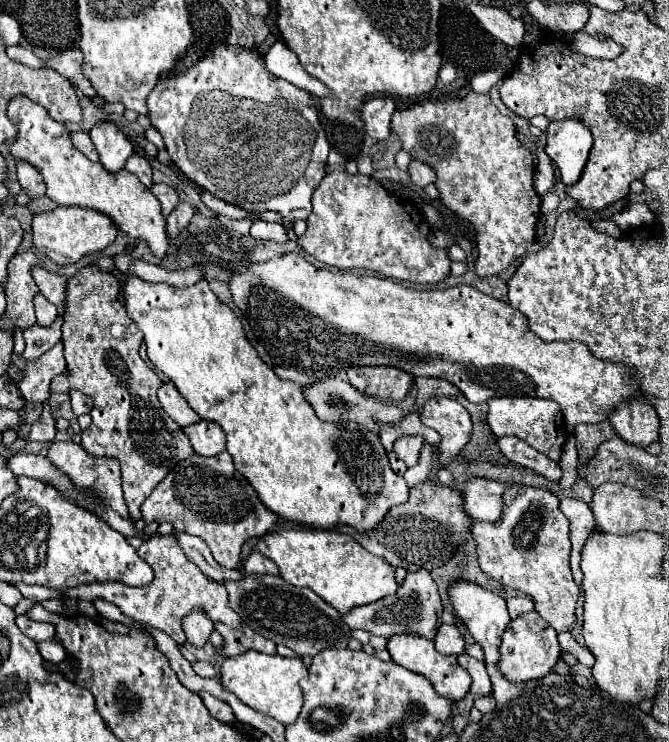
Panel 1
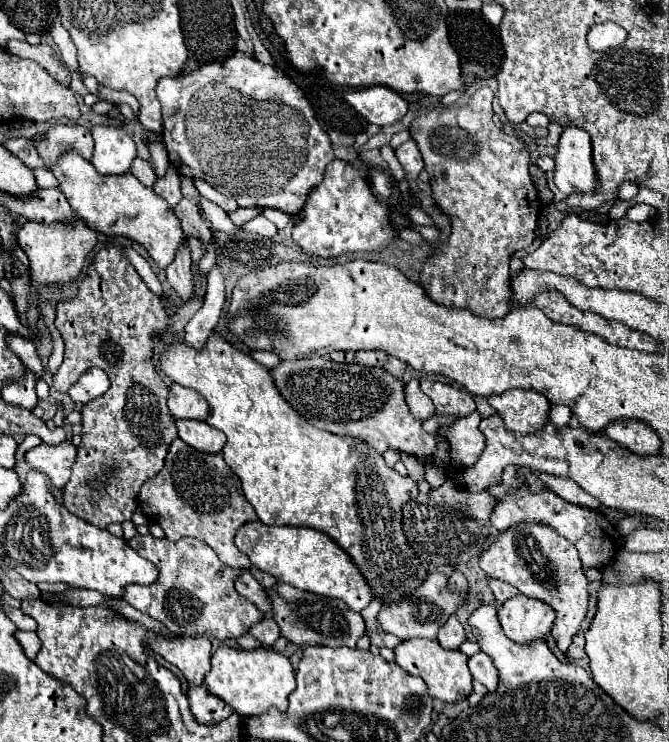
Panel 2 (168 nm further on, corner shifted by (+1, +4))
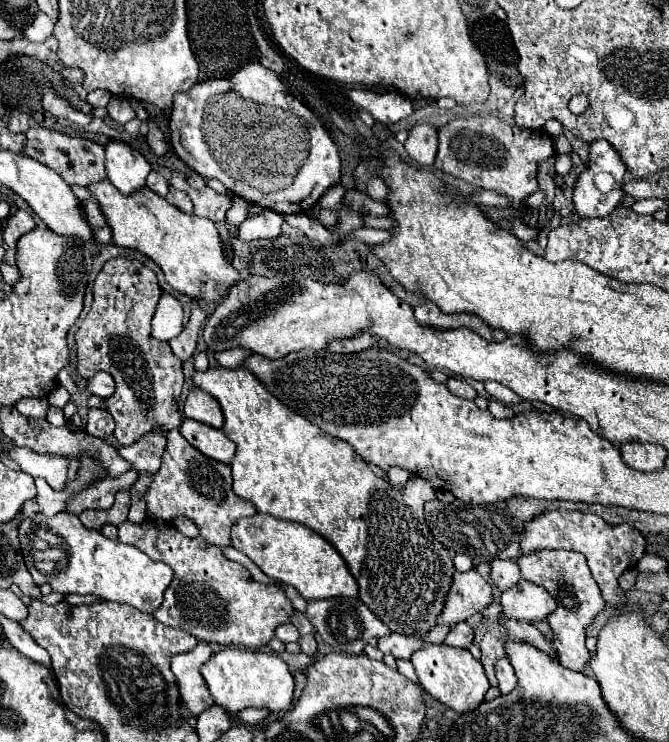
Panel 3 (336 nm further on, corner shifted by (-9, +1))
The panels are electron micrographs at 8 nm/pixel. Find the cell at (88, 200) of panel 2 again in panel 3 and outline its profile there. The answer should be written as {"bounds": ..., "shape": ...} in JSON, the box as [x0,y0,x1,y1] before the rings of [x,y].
{"bounds":[88,179,238,301],"shape":[[[104,179],[96,185],[88,185],[88,191],[98,201],[100,211],[112,229],[112,241],[120,247],[138,249],[156,261],[164,271],[166,281],[176,291],[204,301],[220,301],[228,287],[236,283],[238,273],[224,257],[218,231],[210,219],[182,213],[148,187],[122,195],[108,179]]]}

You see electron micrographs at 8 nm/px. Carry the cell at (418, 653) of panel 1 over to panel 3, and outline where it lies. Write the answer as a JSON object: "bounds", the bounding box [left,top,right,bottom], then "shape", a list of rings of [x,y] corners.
{"bounds":[412,645,490,711],"shape":[[[426,645],[418,649],[412,655],[412,665],[416,669],[418,681],[436,701],[444,703],[446,707],[452,707],[454,711],[472,711],[482,701],[486,691],[490,689],[490,683],[484,675],[484,669],[478,659],[472,657],[468,649],[448,647],[448,645]]]}

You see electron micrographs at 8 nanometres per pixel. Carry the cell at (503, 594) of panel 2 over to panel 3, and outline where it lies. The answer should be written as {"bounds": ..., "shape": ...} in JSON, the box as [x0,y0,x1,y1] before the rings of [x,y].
{"bounds":[490,561,522,591],"shape":[[[492,561],[490,563],[492,571],[490,571],[490,577],[494,581],[494,585],[502,591],[502,589],[512,589],[512,585],[518,585],[518,581],[522,579],[520,577],[520,569],[514,561]]]}

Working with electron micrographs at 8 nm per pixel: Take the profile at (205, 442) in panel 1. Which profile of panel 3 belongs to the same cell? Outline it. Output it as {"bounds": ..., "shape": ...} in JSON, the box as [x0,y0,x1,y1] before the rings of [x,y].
{"bounds":[180,419,234,465],"shape":[[[186,419],[180,427],[180,433],[200,453],[208,455],[210,459],[216,459],[220,463],[230,465],[230,461],[234,457],[234,443],[220,429],[214,429],[210,425]]]}

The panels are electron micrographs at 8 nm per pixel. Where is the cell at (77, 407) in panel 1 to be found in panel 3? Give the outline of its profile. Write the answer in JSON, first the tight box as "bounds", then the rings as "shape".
{"bounds":[88,371,114,399],"shape":[[[100,371],[100,373],[96,373],[94,377],[88,379],[88,391],[92,395],[98,395],[98,397],[106,399],[114,393],[114,379],[108,373]]]}

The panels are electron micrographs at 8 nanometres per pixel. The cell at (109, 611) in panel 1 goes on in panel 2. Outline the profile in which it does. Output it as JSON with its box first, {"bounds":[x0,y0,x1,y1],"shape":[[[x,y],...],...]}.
{"bounds":[188,684,232,726],"shape":[[[204,684],[202,686],[190,686],[188,690],[190,690],[188,692],[190,712],[198,724],[212,726],[212,724],[218,724],[220,720],[224,720],[232,714],[232,710],[220,698],[214,698],[212,694],[208,694]]]}

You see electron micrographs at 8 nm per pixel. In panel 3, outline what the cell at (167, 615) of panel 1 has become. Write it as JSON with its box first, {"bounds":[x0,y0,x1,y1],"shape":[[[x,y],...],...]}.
{"bounds":[118,521,292,649],"shape":[[[124,521],[118,525],[118,539],[138,547],[150,559],[172,567],[174,579],[164,593],[164,605],[154,613],[164,625],[184,629],[198,641],[258,649],[274,637],[276,625],[290,621],[292,603],[280,593],[280,587],[258,583],[244,565],[230,561],[202,537],[190,539],[166,523],[132,525]]]}

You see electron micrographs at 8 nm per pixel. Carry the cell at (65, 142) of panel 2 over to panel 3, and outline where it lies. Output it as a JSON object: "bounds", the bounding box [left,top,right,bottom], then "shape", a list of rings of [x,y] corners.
{"bounds":[24,127,106,187],"shape":[[[44,127],[28,129],[26,131],[24,155],[48,165],[56,173],[60,173],[60,177],[70,185],[84,185],[86,187],[86,185],[96,183],[96,181],[106,177],[106,171],[104,171],[104,147],[102,145],[98,145],[98,143],[94,143],[90,139],[68,137],[68,135],[64,135],[60,131],[54,131],[54,129],[44,129]]]}

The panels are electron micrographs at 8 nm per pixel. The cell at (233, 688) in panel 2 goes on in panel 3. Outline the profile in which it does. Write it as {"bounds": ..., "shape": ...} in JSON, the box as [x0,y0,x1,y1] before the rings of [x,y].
{"bounds":[202,647,294,713],"shape":[[[226,647],[214,653],[202,665],[202,677],[208,683],[208,689],[214,697],[214,703],[226,707],[230,713],[238,713],[246,707],[260,707],[272,713],[288,711],[292,707],[292,693],[294,693],[294,677],[288,665],[274,653],[240,649],[240,647]]]}

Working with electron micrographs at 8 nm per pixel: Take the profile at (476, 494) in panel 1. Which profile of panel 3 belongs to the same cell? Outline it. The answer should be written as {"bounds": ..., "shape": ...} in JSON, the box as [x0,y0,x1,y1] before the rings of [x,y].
{"bounds":[520,509,646,605],"shape":[[[556,509],[542,515],[536,515],[532,521],[524,523],[524,533],[520,541],[522,553],[534,553],[536,549],[572,549],[580,551],[588,559],[588,567],[602,591],[602,597],[606,599],[606,605],[620,605],[626,603],[624,591],[618,587],[618,577],[634,567],[640,557],[644,555],[646,541],[638,529],[632,529],[632,525],[620,523],[620,525],[608,525],[596,515],[584,515],[580,511],[566,511]]]}

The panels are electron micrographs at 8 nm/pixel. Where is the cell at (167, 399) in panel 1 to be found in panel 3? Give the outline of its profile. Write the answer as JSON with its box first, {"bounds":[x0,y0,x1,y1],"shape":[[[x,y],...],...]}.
{"bounds":[184,387,224,429],"shape":[[[194,387],[188,393],[186,403],[184,403],[184,415],[188,419],[196,419],[196,421],[206,423],[206,425],[216,427],[216,429],[220,429],[224,423],[224,415],[222,415],[218,401],[198,387]]]}

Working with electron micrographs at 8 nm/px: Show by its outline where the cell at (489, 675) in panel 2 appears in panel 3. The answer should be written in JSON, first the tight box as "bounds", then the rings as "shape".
{"bounds":[496,657,518,695],"shape":[[[506,657],[496,661],[496,677],[498,677],[498,687],[500,687],[500,691],[504,695],[510,693],[518,683],[518,679],[514,675],[514,669],[512,669],[512,665],[510,665],[510,661]]]}

